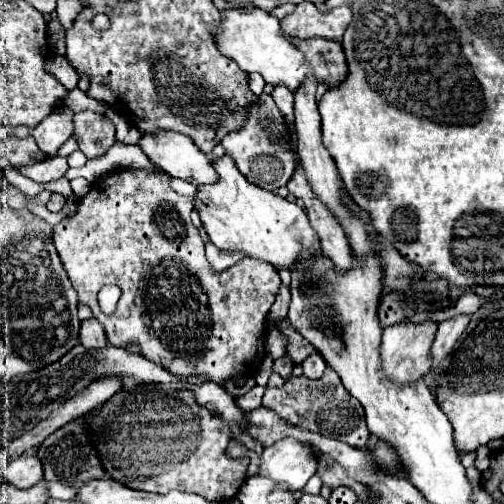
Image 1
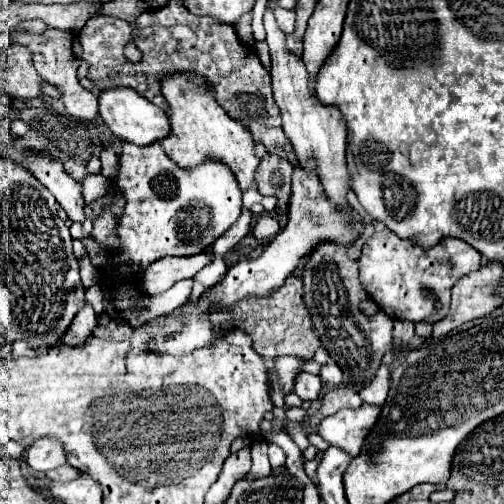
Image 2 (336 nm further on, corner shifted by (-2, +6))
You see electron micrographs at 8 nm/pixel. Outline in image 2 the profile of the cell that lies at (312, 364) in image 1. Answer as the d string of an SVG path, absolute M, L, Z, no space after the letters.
M335 360L327 362L323 368L321 368L321 380L329 382L333 388L341 386L343 384L343 370L339 368L339 364Z

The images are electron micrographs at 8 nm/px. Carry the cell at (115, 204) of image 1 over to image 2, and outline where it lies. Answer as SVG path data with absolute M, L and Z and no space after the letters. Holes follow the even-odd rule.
M159 142L149 146L123 144L113 190L105 196L107 206L103 214L93 222L93 236L107 250L107 266L101 272L115 274L111 276L115 292L137 288L137 278L163 256L193 256L203 252L241 214L241 188L227 164L207 158L199 166L185 170L167 158ZM113 190L119 190L127 200L121 216L111 214ZM125 258L131 260L129 272L127 276L119 276L117 262Z

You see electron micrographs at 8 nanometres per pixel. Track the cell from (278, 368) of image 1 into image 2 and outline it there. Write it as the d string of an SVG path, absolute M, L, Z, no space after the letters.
M301 372L295 382L295 394L301 400L317 400L321 396L321 380L309 372Z

